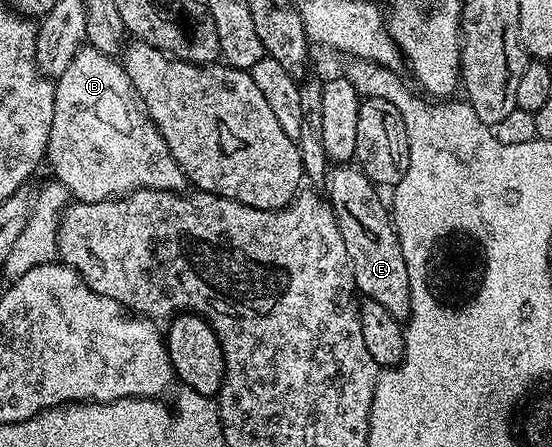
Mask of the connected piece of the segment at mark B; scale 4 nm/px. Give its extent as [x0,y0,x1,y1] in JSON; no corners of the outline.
[47,44,186,202]

